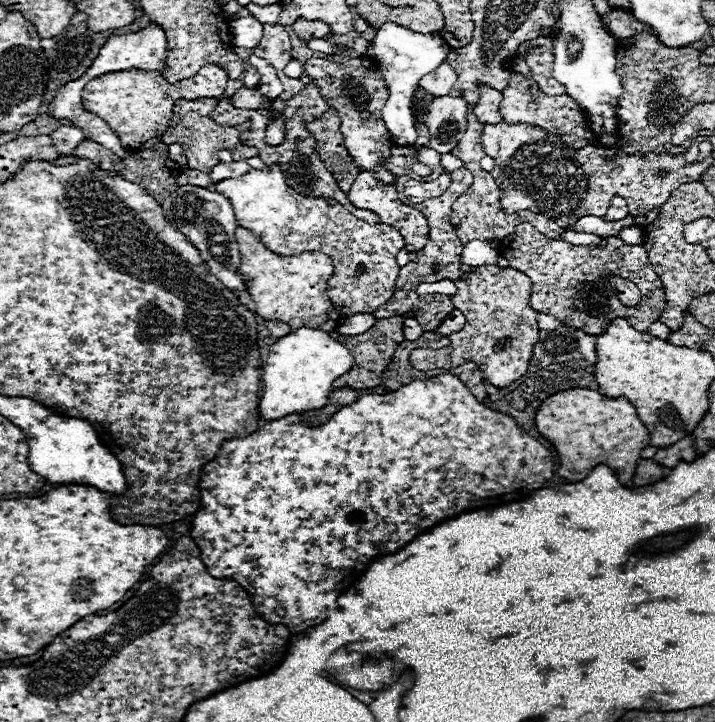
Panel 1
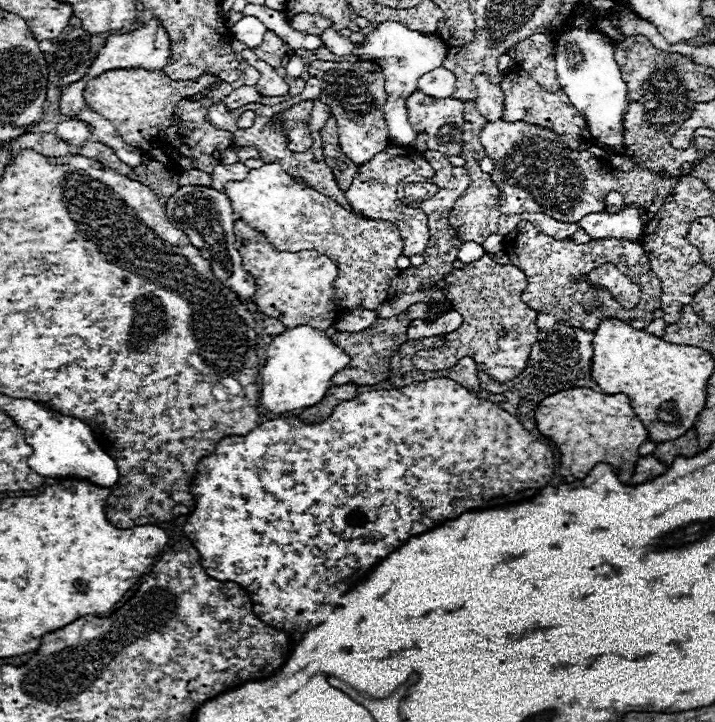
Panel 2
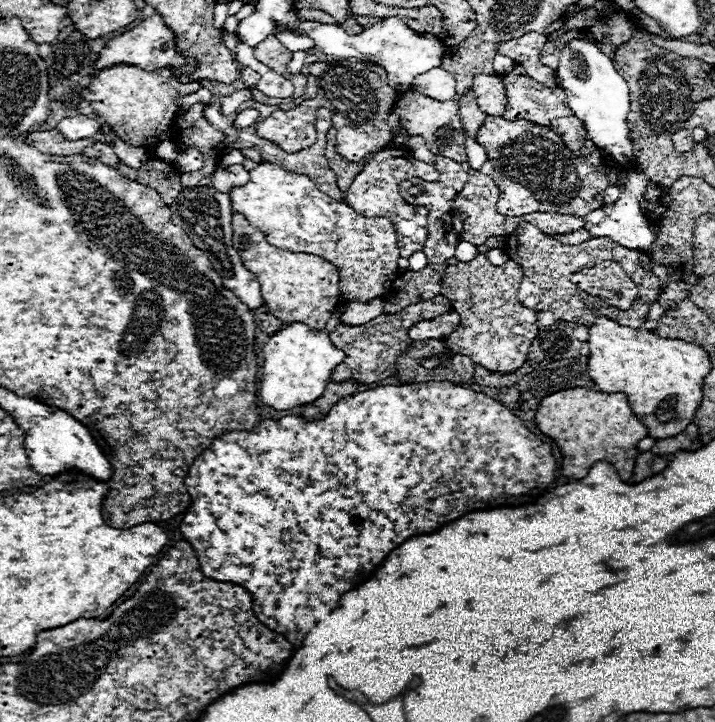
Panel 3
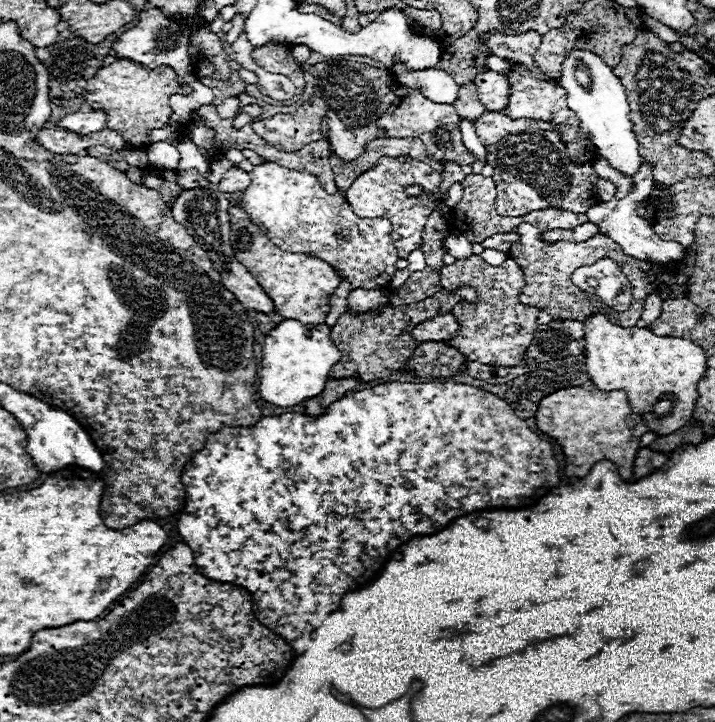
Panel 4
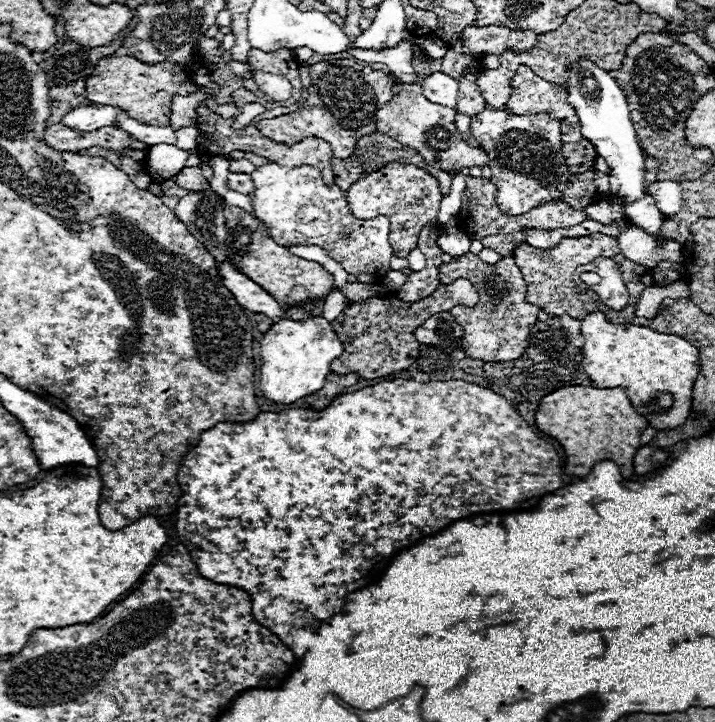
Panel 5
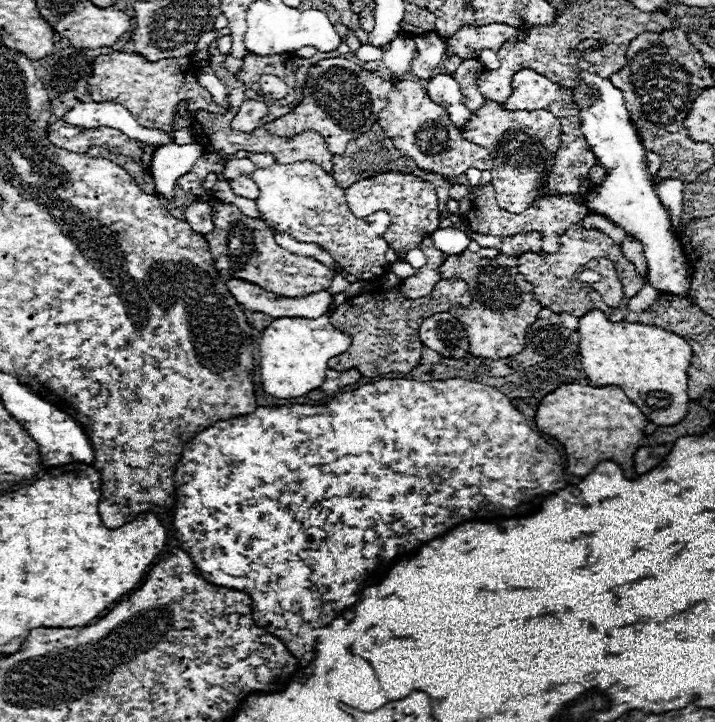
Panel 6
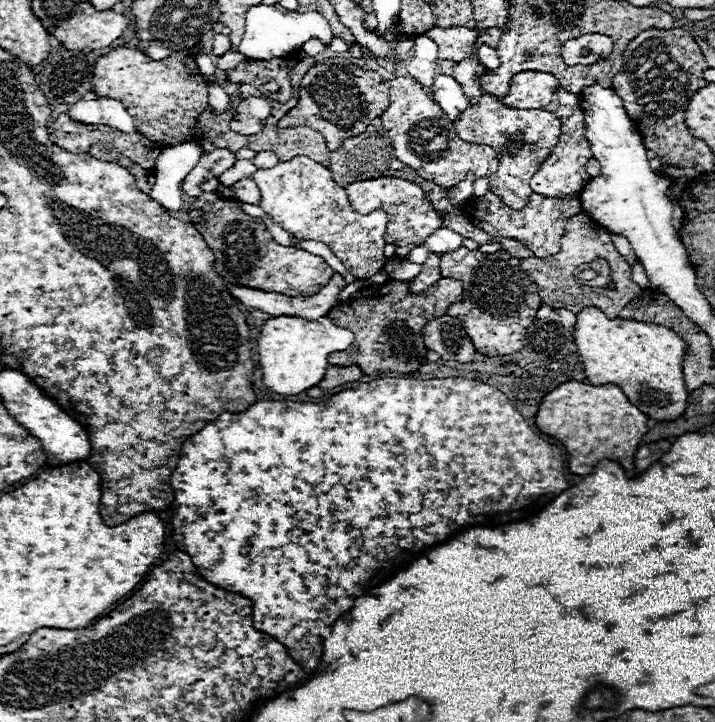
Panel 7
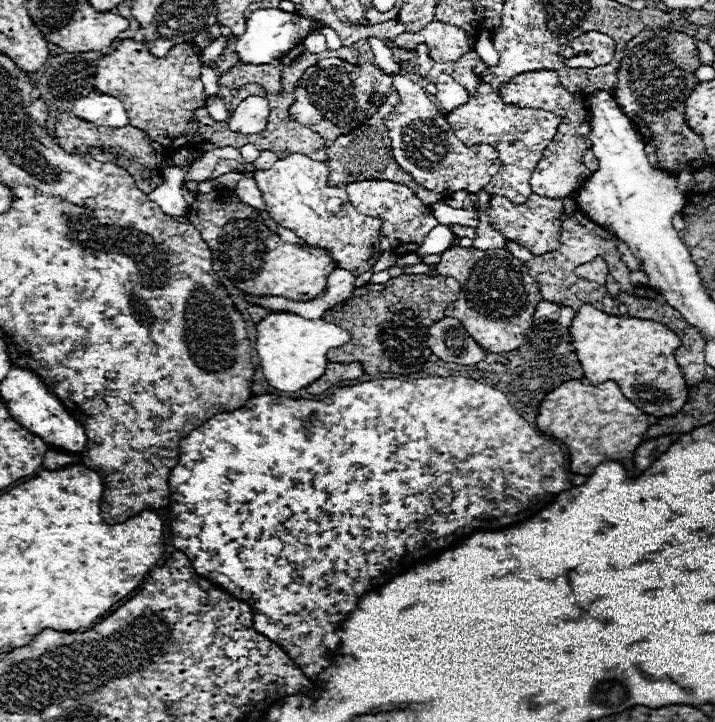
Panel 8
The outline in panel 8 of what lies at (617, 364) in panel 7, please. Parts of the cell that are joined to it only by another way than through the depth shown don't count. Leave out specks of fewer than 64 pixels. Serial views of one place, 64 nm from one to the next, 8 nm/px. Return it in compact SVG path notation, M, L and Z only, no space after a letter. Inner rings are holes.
M584 304L574 316L570 334L574 338L576 356L582 364L584 376L592 384L606 380L616 382L632 404L640 406L640 410L656 418L678 414L684 408L688 386L676 362L676 348L680 348L682 342L664 324L624 316L608 316L606 312Z

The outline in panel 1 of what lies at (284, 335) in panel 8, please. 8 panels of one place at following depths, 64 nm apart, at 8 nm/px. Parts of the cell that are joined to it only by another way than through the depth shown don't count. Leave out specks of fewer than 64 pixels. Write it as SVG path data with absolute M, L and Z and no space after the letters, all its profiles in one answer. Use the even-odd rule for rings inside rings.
M298 328L270 346L266 366L262 368L262 396L258 414L264 420L280 420L290 414L318 410L326 404L332 382L354 366L354 356L328 332L318 328Z

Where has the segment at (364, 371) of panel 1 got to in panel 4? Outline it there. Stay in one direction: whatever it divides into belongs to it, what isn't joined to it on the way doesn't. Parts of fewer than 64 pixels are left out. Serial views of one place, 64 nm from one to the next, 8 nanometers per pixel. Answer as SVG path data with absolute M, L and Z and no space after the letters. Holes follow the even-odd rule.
M458 288L456 294L450 294L446 290L440 290L436 296L426 298L418 304L410 304L410 306L384 306L376 316L350 316L350 312L342 314L338 318L338 324L332 328L330 338L336 342L336 346L342 350L344 358L332 368L332 378L358 378L362 382L372 382L378 378L386 378L392 376L394 372L402 370L406 360L412 356L412 352L416 350L418 342L414 342L412 338L412 328L428 318L434 318L438 314L446 314L450 312L456 302L460 300L468 300L474 302L476 292L472 288Z

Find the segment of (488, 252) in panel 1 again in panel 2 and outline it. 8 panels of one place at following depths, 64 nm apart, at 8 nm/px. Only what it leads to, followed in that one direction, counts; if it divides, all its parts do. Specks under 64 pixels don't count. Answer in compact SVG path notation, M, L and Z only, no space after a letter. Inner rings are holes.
M464 242L464 244L460 246L460 262L464 262L464 264L476 262L476 260L480 260L480 256L484 256L484 254L486 254L486 250L484 250L482 244L478 244L478 242Z

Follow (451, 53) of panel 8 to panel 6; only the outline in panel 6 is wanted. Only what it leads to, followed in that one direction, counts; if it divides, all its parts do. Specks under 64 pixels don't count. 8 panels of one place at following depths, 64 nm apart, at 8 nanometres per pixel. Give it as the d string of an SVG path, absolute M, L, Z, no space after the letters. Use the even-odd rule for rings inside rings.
M488 24L488 26L462 26L452 38L442 38L446 44L446 54L456 52L460 58L478 58L480 50L500 50L500 46L512 38L524 38L526 32L516 30L506 24Z

